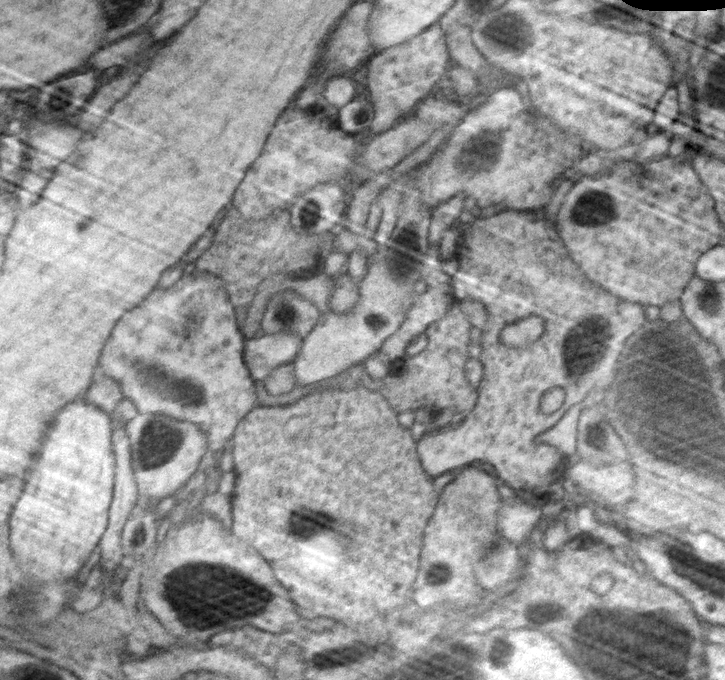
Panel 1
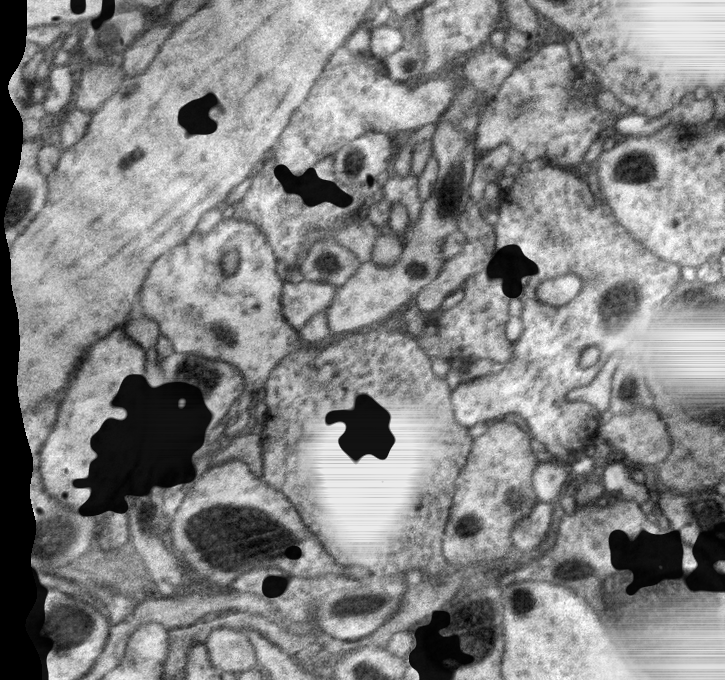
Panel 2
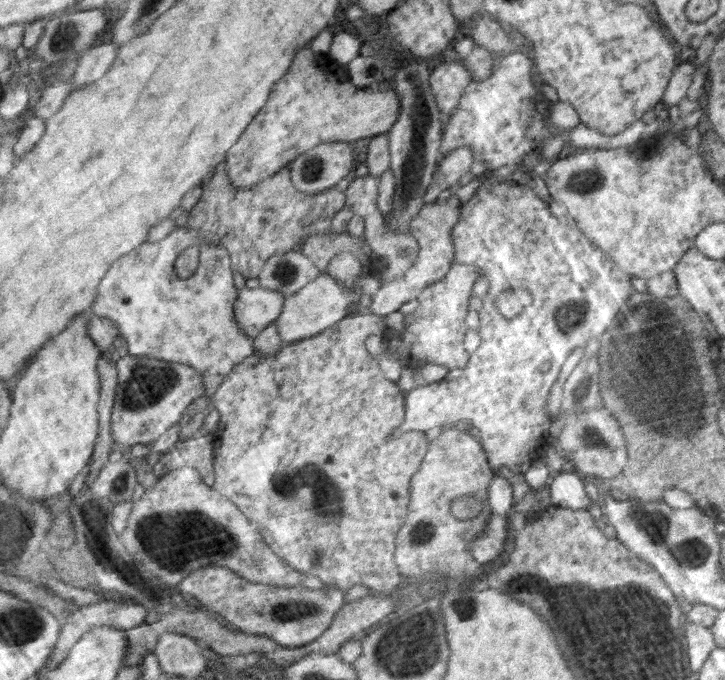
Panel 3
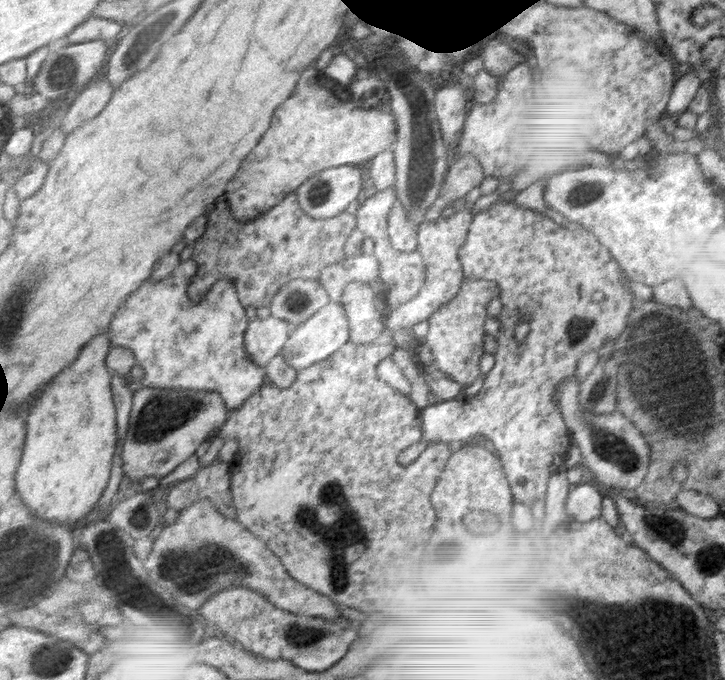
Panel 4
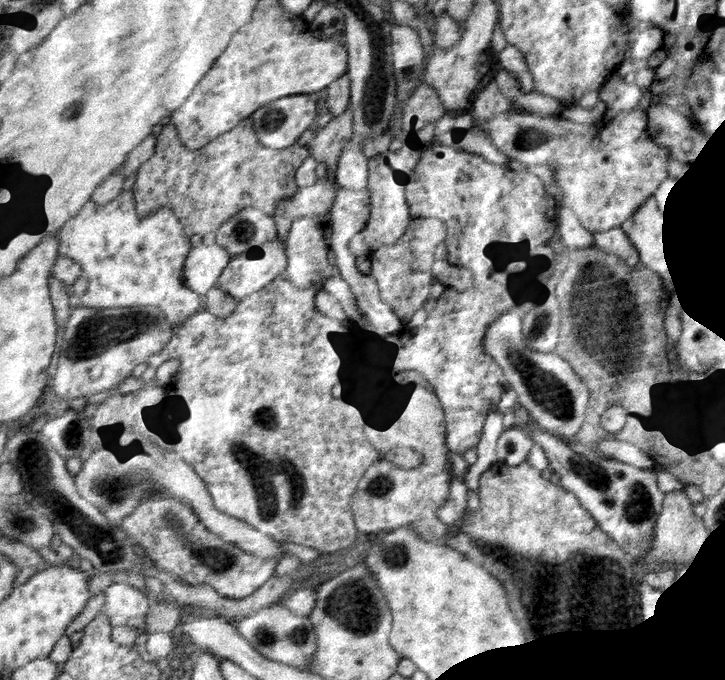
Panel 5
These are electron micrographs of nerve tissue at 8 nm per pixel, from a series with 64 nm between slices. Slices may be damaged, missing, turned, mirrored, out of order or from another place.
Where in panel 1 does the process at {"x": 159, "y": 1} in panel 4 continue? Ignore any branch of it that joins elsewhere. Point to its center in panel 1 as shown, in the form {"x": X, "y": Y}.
{"x": 181, "y": 4}

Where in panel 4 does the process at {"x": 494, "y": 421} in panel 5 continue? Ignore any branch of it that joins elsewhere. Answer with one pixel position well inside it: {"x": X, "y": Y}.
{"x": 559, "y": 487}

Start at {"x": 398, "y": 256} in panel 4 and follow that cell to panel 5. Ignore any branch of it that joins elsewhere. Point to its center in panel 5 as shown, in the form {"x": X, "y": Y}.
{"x": 350, "y": 215}

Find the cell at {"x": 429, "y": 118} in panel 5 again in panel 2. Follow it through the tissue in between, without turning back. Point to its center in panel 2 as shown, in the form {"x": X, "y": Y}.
{"x": 494, "y": 162}

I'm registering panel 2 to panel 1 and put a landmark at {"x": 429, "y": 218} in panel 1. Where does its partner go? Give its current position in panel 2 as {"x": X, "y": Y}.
{"x": 472, "y": 170}

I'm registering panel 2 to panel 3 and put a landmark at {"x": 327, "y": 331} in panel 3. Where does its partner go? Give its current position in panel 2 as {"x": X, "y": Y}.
{"x": 373, "y": 326}

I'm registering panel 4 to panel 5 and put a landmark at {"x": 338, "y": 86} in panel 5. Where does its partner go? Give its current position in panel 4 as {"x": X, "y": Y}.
{"x": 383, "y": 156}

